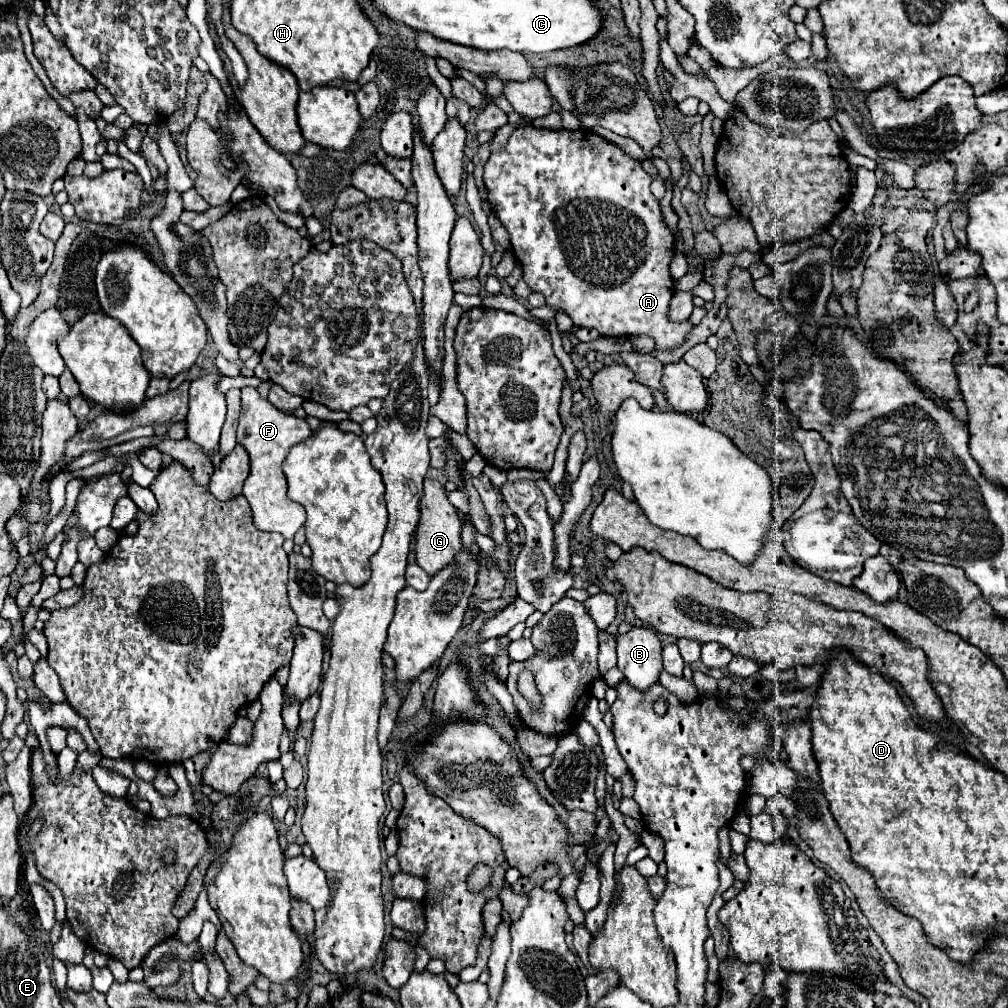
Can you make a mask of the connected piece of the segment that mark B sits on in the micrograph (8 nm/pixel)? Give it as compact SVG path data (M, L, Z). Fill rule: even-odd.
M633 628L625 636L617 636L617 668L625 674L627 682L633 688L639 688L645 692L653 684L659 682L659 676L663 672L663 660L661 660L661 642L655 636L651 628Z

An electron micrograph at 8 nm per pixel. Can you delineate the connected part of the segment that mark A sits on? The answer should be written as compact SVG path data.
M525 126L511 134L501 152L489 156L483 182L489 192L487 200L507 228L515 258L523 266L523 280L533 292L545 296L547 306L565 312L579 328L595 328L601 336L651 336L657 352L685 344L693 324L669 318L669 302L675 294L669 272L675 234L665 224L661 206L649 190L653 178L637 160L587 128L571 132Z

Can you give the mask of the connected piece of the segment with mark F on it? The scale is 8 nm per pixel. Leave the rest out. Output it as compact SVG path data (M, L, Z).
M241 388L241 402L243 410L239 416L237 442L245 446L251 458L251 474L245 480L243 496L249 500L253 522L257 524L257 528L265 532L279 532L285 538L293 538L295 532L305 524L307 514L301 504L295 504L287 498L283 462L289 454L289 448L293 444L299 444L301 440L307 440L313 434L313 430L305 420L279 412L275 406L269 404L269 400L263 400L255 388Z

